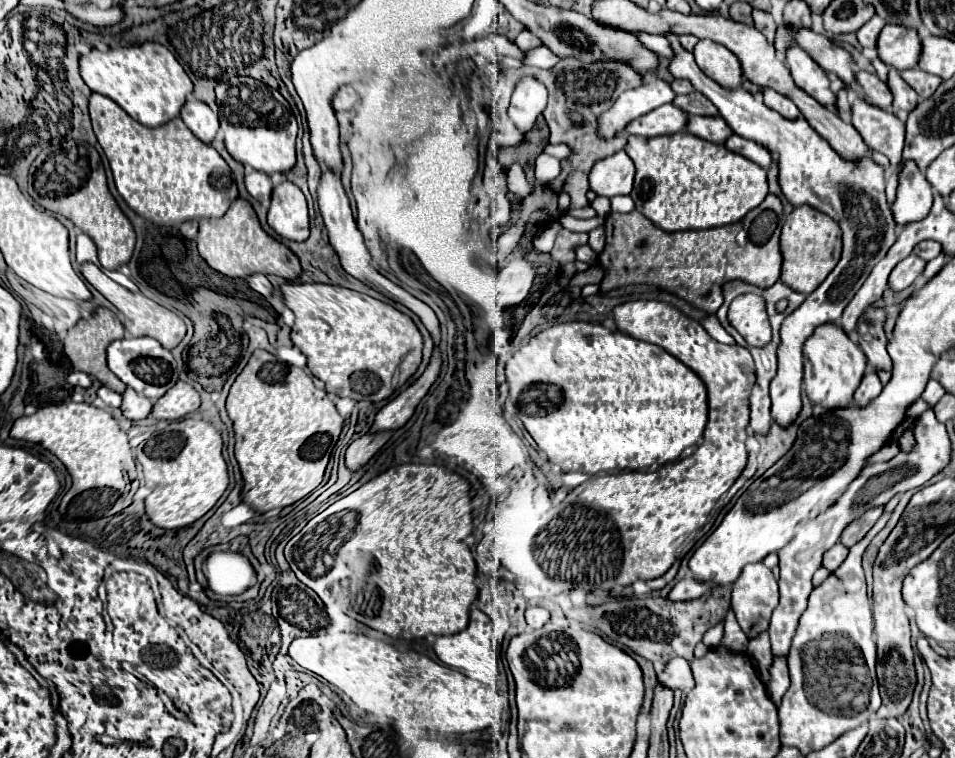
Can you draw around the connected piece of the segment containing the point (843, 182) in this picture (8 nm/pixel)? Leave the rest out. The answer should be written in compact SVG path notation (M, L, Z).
M665 35L671 41L675 59L669 65L673 77L689 79L693 87L703 93L721 113L725 123L733 133L749 137L771 151L779 169L779 187L785 199L793 205L809 205L825 215L829 215L843 231L843 255L827 279L797 307L781 327L779 345L779 371L771 383L771 415L779 425L789 425L801 411L801 379L803 379L803 343L815 327L837 321L845 305L853 299L859 287L865 283L871 269L885 257L887 249L895 243L897 223L891 213L891 205L885 197L885 169L871 157L865 159L843 159L837 151L801 117L795 121L783 119L749 91L723 89L719 83L709 79L695 63L693 55L683 51L677 35Z

